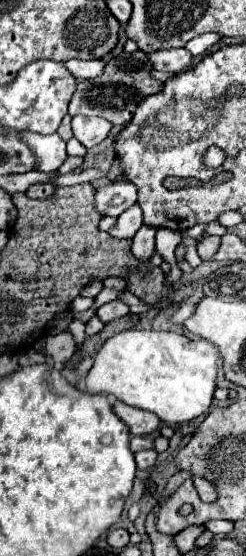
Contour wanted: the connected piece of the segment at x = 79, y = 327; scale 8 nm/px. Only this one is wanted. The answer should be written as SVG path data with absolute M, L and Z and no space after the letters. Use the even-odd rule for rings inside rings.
M73 320L71 322L71 330L69 330L73 336L75 336L75 342L77 342L77 352L81 350L81 344L85 340L85 324L81 320Z

